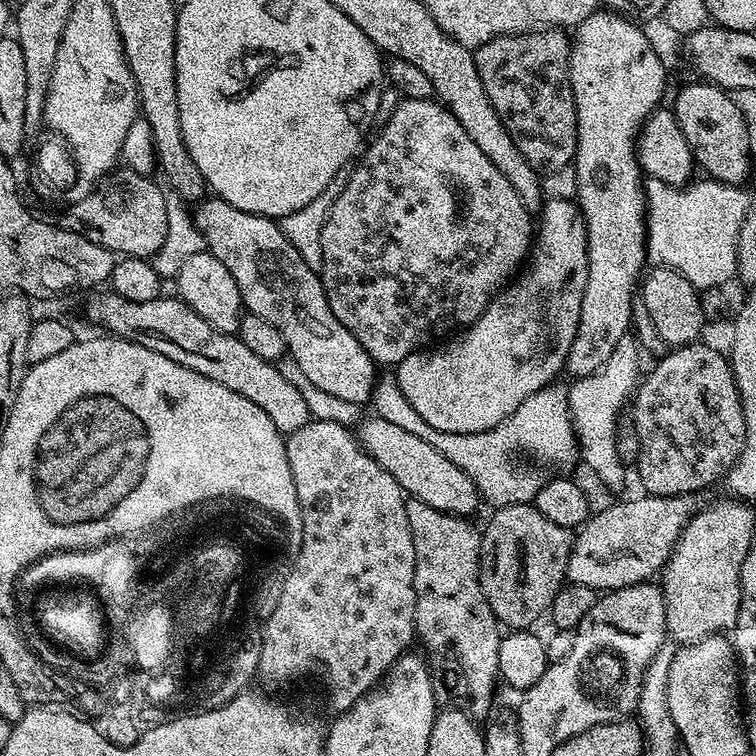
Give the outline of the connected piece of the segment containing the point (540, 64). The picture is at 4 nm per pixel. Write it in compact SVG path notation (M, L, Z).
M541 28L535 32L519 32L516 36L499 36L475 49L478 78L486 86L486 94L506 126L510 138L541 174L562 170L576 158L576 103L572 97L572 83L568 63L572 57L569 37L559 28Z

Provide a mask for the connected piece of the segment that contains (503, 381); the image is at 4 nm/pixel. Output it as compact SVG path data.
M545 199L538 213L530 255L519 275L488 303L487 310L466 330L431 350L410 354L395 365L394 375L402 394L406 394L406 402L410 402L434 430L446 430L450 434L485 432L510 418L530 394L553 383L567 365L568 351L578 330L587 277L588 239L579 204L575 200Z

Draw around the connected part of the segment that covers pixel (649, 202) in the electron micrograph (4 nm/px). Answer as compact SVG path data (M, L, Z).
M648 178L643 181L644 211L648 225L648 254L652 262L684 260L682 271L691 284L703 288L726 285L736 271L736 243L748 209L749 189L721 184L711 178L677 186Z

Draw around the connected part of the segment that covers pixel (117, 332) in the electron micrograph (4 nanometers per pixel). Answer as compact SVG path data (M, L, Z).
M100 290L93 296L96 297L88 304L88 316L92 320L97 320L104 327L101 329L105 333L121 340L138 342L138 346L146 346L146 350L166 354L170 362L178 362L178 366L186 366L186 370L194 370L202 374L202 378L210 378L210 382L218 382L218 386L226 386L226 390L234 390L234 394L242 394L242 398L250 398L250 402L258 406L270 422L274 422L277 433L287 434L308 424L310 413L308 413L307 398L276 369L279 367L275 363L258 358L258 354L253 354L246 347L246 342L240 340L239 335L210 326L206 318L199 316L183 300L161 298L154 302L130 302L111 290Z

